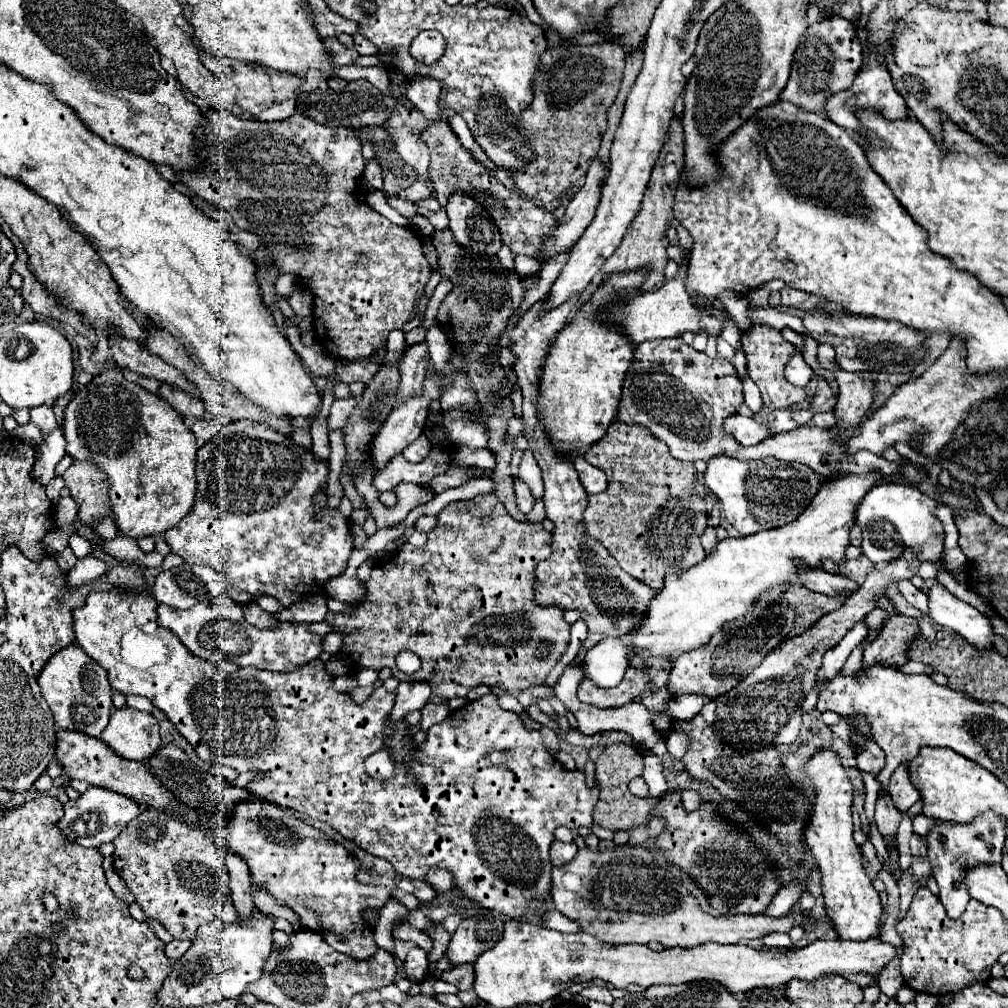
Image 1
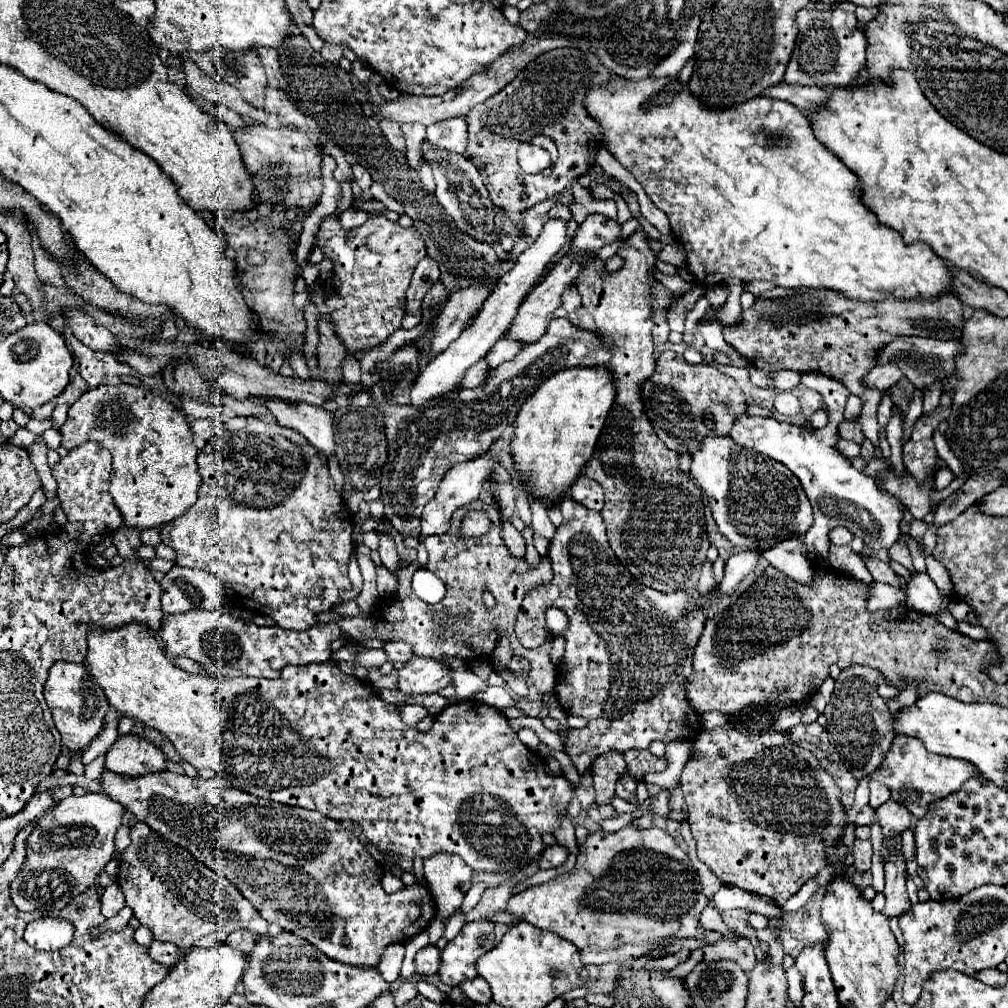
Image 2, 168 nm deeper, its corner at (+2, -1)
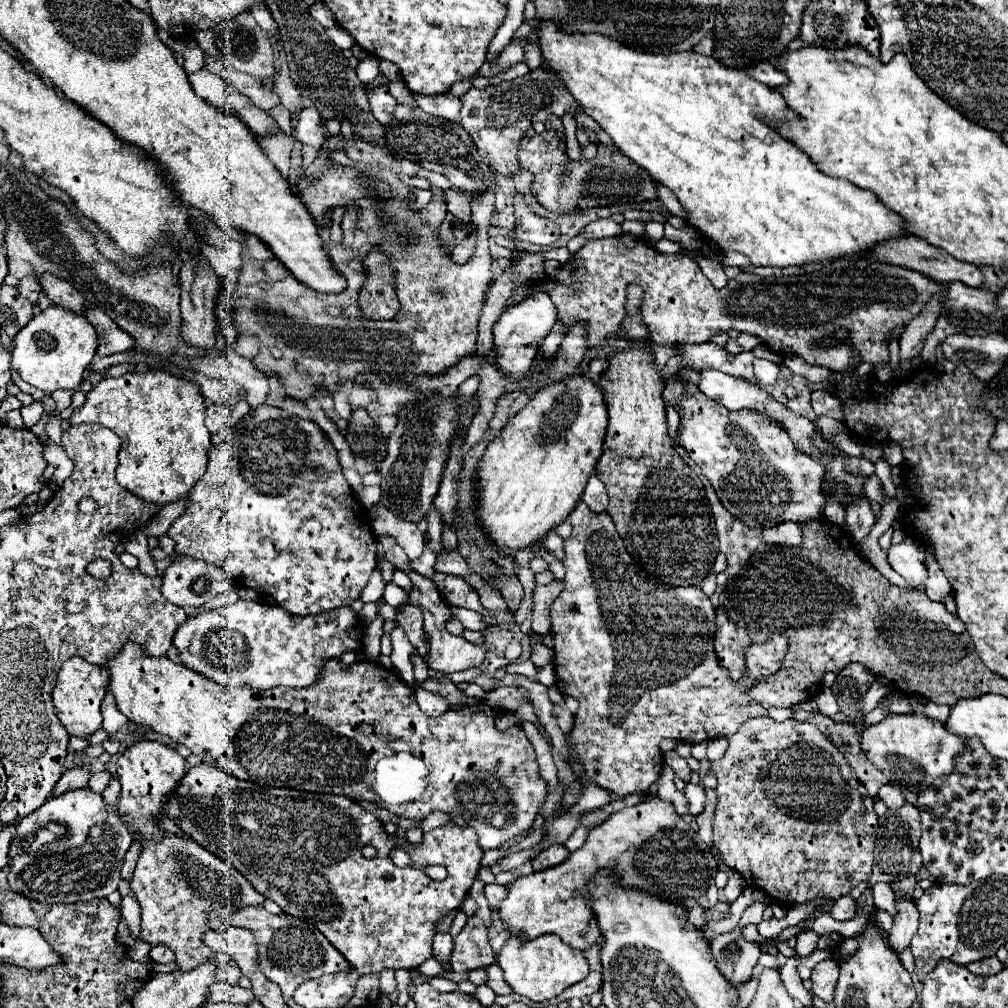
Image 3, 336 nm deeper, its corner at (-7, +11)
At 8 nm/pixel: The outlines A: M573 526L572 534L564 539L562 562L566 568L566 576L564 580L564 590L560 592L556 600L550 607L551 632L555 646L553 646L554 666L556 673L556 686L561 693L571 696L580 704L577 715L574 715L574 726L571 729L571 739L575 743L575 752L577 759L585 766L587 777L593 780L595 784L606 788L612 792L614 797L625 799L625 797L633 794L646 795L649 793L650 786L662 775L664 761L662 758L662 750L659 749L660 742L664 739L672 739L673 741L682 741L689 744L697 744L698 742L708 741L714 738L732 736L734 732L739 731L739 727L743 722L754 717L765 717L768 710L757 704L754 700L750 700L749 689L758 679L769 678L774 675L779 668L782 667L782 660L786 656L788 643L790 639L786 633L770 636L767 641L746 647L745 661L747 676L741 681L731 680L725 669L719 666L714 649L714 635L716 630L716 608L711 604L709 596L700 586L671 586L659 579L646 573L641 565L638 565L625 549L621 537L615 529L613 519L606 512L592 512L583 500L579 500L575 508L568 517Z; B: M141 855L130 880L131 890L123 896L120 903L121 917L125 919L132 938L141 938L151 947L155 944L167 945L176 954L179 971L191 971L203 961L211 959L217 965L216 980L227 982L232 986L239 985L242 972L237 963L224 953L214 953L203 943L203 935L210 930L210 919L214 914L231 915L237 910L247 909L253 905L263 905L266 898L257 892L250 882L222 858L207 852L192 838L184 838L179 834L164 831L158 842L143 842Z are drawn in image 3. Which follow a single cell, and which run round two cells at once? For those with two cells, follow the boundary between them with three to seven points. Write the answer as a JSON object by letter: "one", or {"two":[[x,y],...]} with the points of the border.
{"A":"one","B":{"two":[[130,890],[140,906],[140,936]]}}

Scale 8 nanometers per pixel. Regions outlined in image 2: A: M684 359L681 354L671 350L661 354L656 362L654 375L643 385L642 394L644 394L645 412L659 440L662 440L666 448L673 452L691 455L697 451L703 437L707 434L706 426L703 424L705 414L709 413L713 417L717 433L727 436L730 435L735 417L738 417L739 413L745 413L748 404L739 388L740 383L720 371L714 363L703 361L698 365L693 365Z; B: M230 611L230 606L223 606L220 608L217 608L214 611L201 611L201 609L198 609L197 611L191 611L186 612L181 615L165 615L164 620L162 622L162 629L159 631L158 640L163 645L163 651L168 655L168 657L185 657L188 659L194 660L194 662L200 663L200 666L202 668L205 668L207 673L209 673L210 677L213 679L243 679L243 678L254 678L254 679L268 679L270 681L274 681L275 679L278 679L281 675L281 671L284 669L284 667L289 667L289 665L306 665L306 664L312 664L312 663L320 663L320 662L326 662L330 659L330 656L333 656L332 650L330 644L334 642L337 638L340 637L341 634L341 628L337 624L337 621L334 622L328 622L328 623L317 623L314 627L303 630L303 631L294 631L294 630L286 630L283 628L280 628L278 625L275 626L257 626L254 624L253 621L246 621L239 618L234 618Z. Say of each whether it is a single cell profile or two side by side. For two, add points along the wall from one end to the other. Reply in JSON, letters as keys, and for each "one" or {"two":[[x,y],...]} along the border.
{"A":"one","B":"one"}

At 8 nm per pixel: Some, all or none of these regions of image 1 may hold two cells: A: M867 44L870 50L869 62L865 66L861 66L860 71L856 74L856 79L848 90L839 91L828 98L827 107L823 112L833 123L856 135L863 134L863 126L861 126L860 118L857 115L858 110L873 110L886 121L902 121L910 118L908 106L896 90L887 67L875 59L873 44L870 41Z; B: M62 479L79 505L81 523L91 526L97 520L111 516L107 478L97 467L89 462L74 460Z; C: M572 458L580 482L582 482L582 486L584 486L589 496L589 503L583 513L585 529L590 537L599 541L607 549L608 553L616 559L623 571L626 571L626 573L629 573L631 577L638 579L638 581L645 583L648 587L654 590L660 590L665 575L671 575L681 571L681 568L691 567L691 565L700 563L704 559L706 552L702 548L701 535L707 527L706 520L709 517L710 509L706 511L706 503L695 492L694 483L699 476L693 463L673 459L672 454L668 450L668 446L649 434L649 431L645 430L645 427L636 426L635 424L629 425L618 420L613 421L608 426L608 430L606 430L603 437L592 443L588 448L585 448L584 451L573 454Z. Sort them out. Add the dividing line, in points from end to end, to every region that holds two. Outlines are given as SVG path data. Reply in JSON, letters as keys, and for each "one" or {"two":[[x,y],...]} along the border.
{"A":"one","B":"one","C":{"two":[[582,452],[583,456],[591,464],[597,466],[607,478],[606,487],[589,496]]}}

